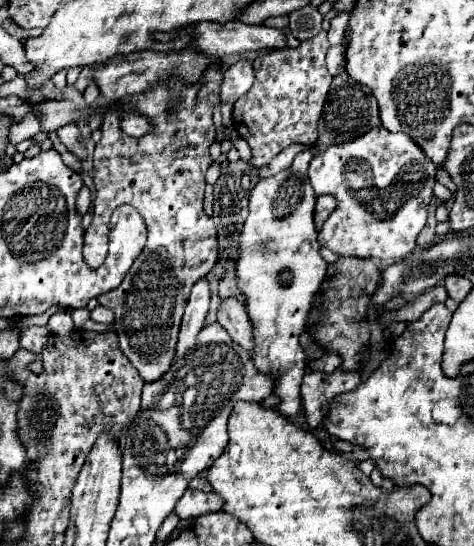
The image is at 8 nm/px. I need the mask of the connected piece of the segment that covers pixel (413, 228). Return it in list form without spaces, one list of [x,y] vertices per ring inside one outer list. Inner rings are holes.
[[[384,127],[368,131],[366,135],[348,141],[344,145],[330,145],[324,153],[318,153],[308,169],[316,195],[330,193],[338,199],[334,215],[324,223],[318,243],[336,251],[342,257],[364,259],[404,259],[416,247],[416,237],[426,225],[428,205],[434,197],[432,187],[436,183],[436,167],[422,153],[422,149],[406,133],[390,133]]]

